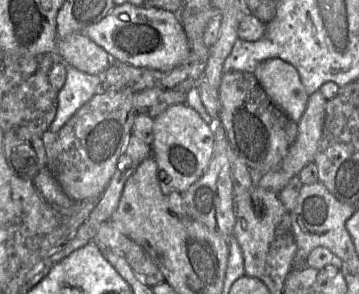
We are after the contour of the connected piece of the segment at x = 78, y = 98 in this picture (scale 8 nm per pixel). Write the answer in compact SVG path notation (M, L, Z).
M66 66L65 83L57 93L57 111L48 131L58 132L70 118L95 94L101 82L101 75L89 75L74 67Z

